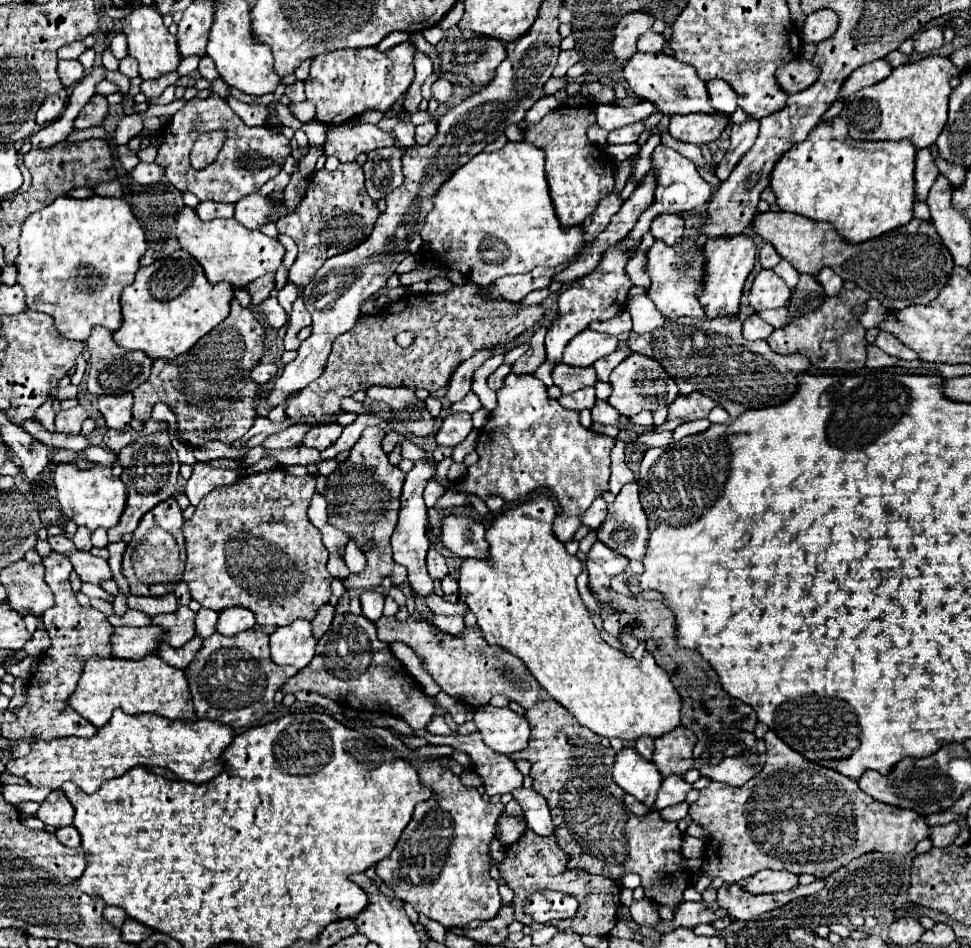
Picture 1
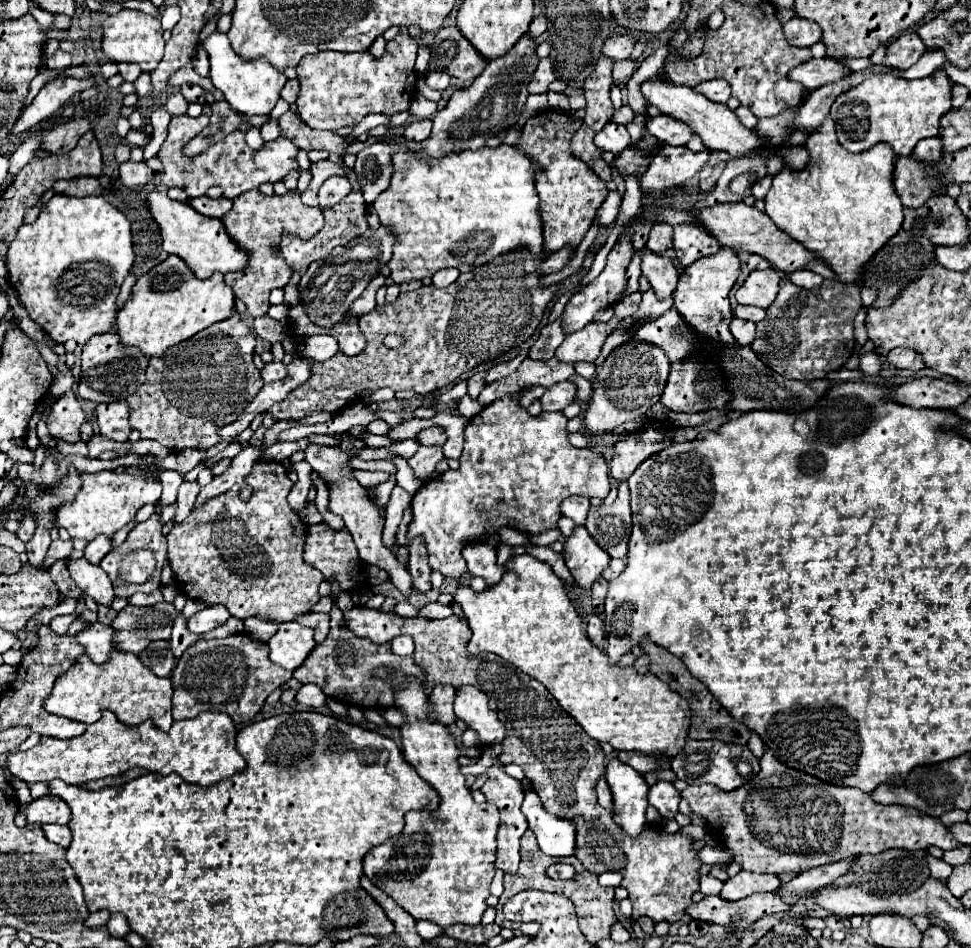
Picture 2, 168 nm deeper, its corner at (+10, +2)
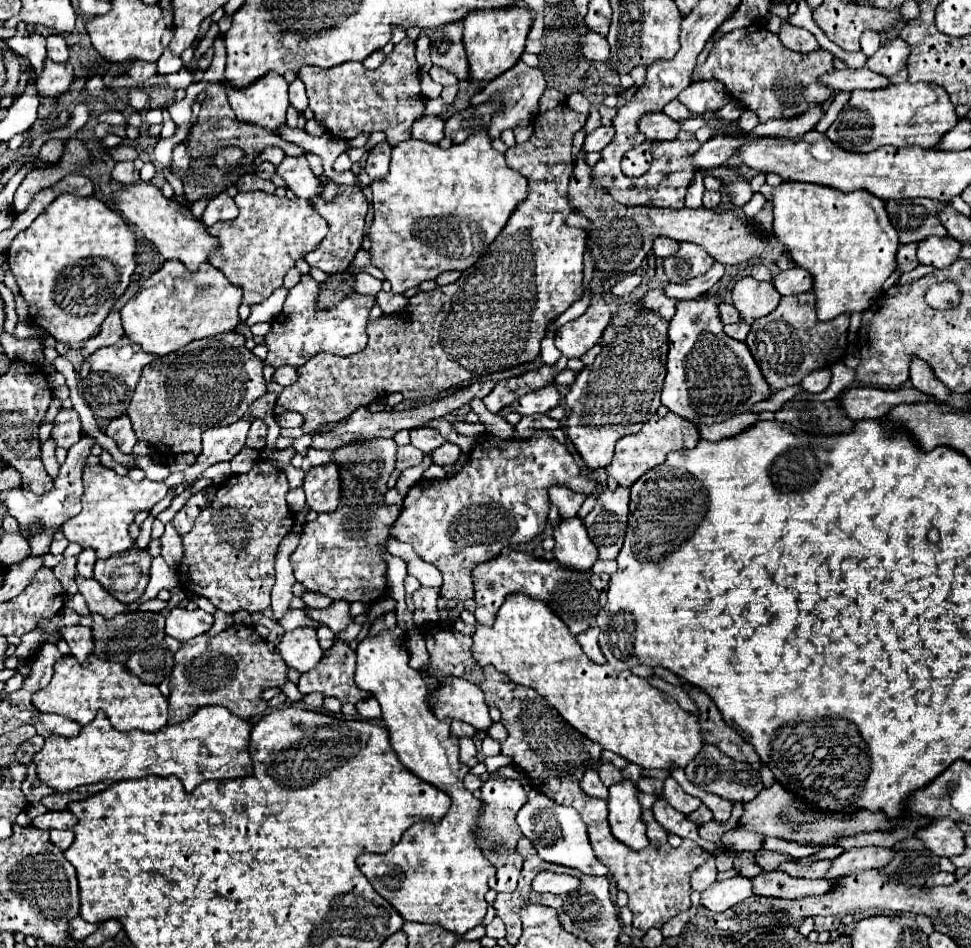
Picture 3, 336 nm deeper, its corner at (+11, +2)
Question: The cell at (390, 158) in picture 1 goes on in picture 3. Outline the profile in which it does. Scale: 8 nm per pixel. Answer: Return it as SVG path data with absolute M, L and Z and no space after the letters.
M379 142L365 160L365 172L371 180L385 178L389 172L389 156L391 156L391 146L387 142Z

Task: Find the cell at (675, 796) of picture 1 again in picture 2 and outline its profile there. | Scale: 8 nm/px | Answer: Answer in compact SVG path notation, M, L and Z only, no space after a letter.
M658 780L654 786L650 786L648 800L660 812L662 818L674 818L676 812L678 812L680 792L674 788L672 782Z

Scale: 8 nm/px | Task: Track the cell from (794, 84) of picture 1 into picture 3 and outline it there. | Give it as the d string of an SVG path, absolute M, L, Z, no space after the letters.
M845 68L845 70L833 70L821 76L821 82L835 90L879 90L889 86L889 78L871 72L869 68Z

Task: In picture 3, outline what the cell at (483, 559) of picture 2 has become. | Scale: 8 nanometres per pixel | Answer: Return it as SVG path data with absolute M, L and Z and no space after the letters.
M505 548L497 558L475 566L473 586L475 586L475 602L477 602L475 618L479 624L485 624L485 626L493 624L497 616L497 608L501 608L501 604L505 602L505 596L509 594L525 594L525 596L543 600L567 624L573 636L595 626L597 614L601 610L599 592L591 586L591 582L587 580L587 574L565 568L555 560L551 562L539 560L531 554L525 554L513 548Z

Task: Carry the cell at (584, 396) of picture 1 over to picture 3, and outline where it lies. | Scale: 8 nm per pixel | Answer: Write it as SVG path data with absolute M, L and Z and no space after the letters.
M553 384L537 390L537 392L531 392L531 394L525 394L521 396L521 400L515 400L509 408L501 410L499 416L507 416L509 412L519 412L521 416L531 416L531 414L545 414L549 412L551 408L559 406L561 404L561 394L557 392L557 388Z

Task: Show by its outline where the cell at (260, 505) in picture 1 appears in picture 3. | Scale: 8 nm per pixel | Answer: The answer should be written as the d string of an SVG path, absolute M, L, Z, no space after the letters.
M267 460L257 462L245 474L227 478L221 484L221 488L217 490L213 504L197 516L193 530L183 536L185 556L177 570L181 586L185 590L189 590L191 594L205 596L219 610L229 612L229 614L233 614L237 610L261 612L261 610L269 608L269 594L271 594L273 578L275 578L273 562L275 562L277 546L293 526L293 518L291 518L289 506L285 502L287 492L289 492L289 484L287 484L283 470L273 466Z

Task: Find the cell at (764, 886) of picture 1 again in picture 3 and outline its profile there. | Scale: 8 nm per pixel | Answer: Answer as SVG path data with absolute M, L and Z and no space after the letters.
M735 876L731 880L713 882L707 890L701 892L701 906L711 912L725 912L735 904L753 896L751 880L745 876Z

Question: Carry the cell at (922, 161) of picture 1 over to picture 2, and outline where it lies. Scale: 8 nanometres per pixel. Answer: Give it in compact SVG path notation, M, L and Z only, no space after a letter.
M926 138L926 140L920 140L912 152L918 160L922 160L924 164L932 164L932 162L938 162L940 160L940 154L942 154L942 142L940 138Z

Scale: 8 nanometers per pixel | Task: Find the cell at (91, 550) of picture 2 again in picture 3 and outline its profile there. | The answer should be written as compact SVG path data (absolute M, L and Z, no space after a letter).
M83 550L81 554L79 554L79 558L77 558L77 572L79 572L79 576L85 576L85 578L93 578L93 566L95 566L95 560L97 560L97 556L95 556L95 552L93 550Z

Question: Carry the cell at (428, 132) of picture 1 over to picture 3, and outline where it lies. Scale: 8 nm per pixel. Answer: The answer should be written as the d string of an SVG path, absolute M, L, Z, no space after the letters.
M421 116L413 124L413 138L425 142L441 142L445 136L445 120L439 116Z

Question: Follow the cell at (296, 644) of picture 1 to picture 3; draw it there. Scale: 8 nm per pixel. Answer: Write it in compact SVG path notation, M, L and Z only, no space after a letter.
M301 626L283 636L283 640L279 644L279 652L281 652L283 660L287 662L287 666L291 666L299 672L307 672L321 660L323 650L321 650L315 634L317 634L315 628Z

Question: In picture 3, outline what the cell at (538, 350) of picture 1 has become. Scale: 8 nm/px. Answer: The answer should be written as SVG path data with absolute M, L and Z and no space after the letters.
M489 380L489 382L475 382L475 384L467 386L467 388L455 390L453 394L449 394L445 398L433 400L431 404L425 404L425 406L419 406L419 408L413 408L413 410L403 410L403 412L381 412L381 414L373 414L367 408L357 408L345 422L337 424L333 430L323 430L323 432L313 434L311 448L317 448L317 450L335 450L339 446L351 444L353 440L365 440L365 438L377 438L377 436L393 438L399 430L413 430L413 428L423 426L423 424L427 424L431 420L441 420L443 416L447 416L447 414L463 408L465 404L469 404L473 398L485 398L493 390L493 386L495 386L493 380Z

